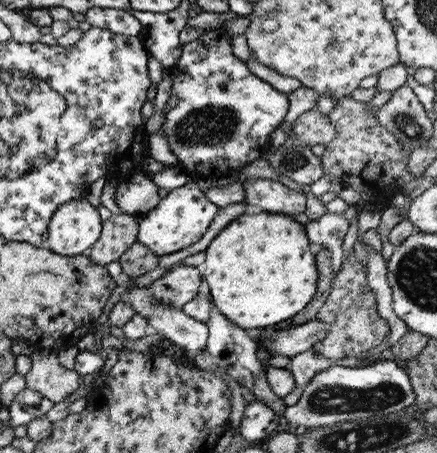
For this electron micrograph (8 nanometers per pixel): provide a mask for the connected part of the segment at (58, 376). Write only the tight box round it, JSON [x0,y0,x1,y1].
[24,349,78,404]

